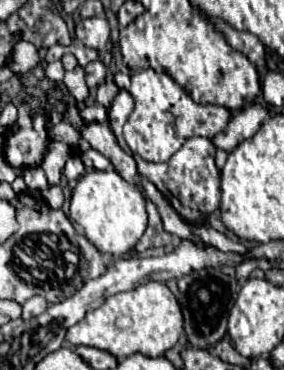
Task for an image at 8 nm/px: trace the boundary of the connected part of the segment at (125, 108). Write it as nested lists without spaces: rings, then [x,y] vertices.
[[[120,90],[120,94],[114,98],[114,102],[112,102],[110,110],[108,110],[110,128],[112,128],[112,132],[114,132],[114,136],[116,136],[118,144],[120,144],[120,148],[122,148],[124,152],[130,152],[130,148],[126,146],[126,142],[124,142],[124,138],[122,138],[122,126],[124,126],[124,122],[126,122],[126,118],[130,116],[132,110],[134,110],[134,100],[132,100],[130,92],[126,92],[126,90]]]

